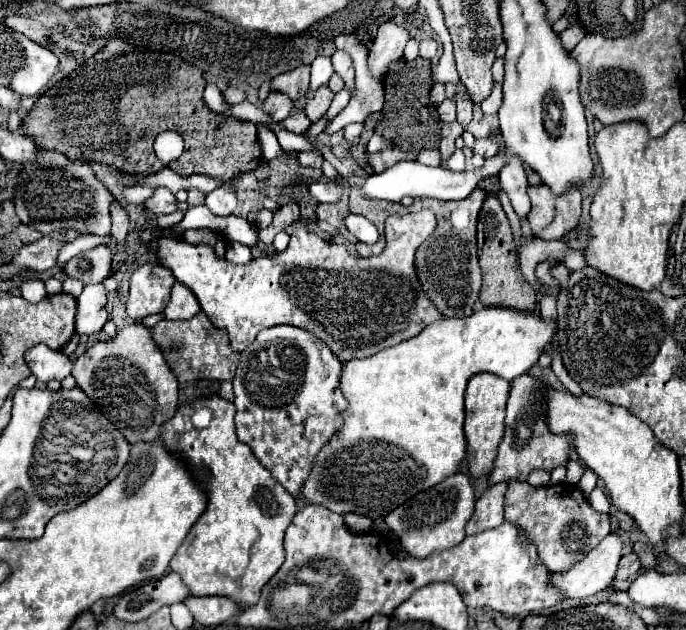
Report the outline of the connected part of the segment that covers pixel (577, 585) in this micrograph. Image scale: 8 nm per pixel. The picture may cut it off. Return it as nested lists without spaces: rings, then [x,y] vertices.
[[[608,534],[584,560],[562,574],[550,574],[548,584],[564,598],[588,598],[610,586],[618,560],[622,558],[622,538]]]

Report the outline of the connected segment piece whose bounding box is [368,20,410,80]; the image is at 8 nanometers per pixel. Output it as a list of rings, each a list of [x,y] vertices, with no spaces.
[[[392,20],[384,22],[378,28],[378,38],[374,38],[368,52],[368,68],[376,80],[382,80],[392,62],[402,58],[402,50],[408,42],[408,30],[394,24]]]

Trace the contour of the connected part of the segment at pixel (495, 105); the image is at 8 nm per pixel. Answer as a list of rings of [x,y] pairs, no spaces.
[[[494,84],[492,94],[480,106],[482,106],[482,112],[484,114],[498,114],[498,110],[502,106],[502,86],[500,84]]]

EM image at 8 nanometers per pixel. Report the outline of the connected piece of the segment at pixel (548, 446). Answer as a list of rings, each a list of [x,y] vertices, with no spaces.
[[[522,374],[512,380],[512,390],[506,408],[504,420],[504,438],[498,448],[498,456],[494,460],[494,470],[490,472],[488,482],[506,482],[506,480],[526,480],[528,472],[534,468],[554,468],[568,460],[570,442],[566,434],[552,434],[544,422],[544,392],[532,392],[530,384],[536,376]]]

